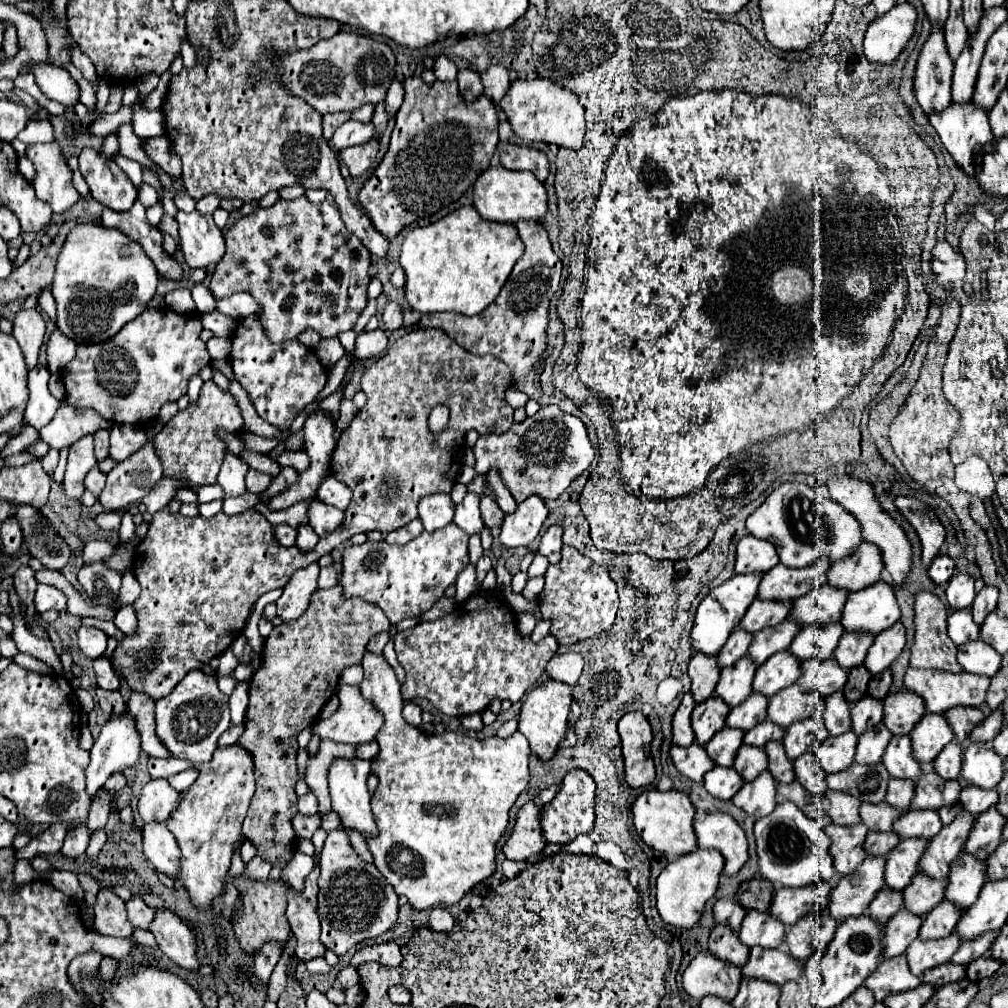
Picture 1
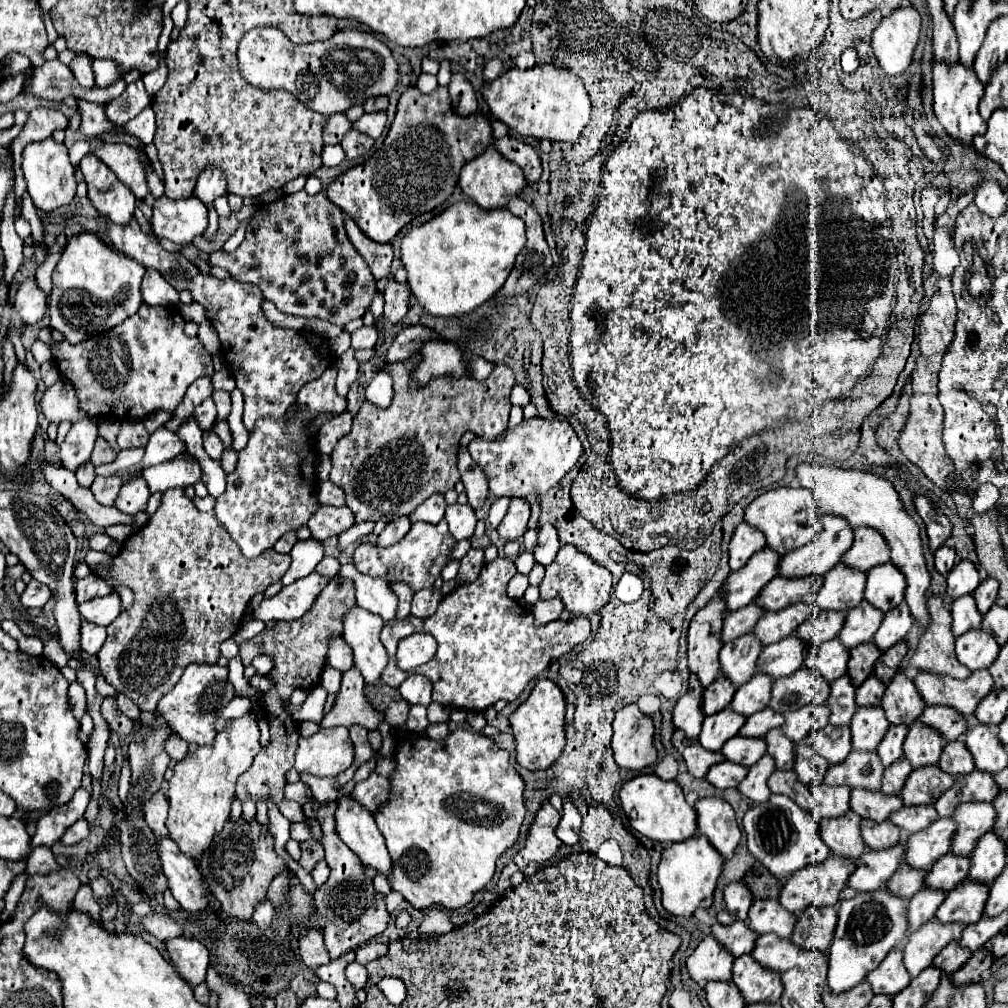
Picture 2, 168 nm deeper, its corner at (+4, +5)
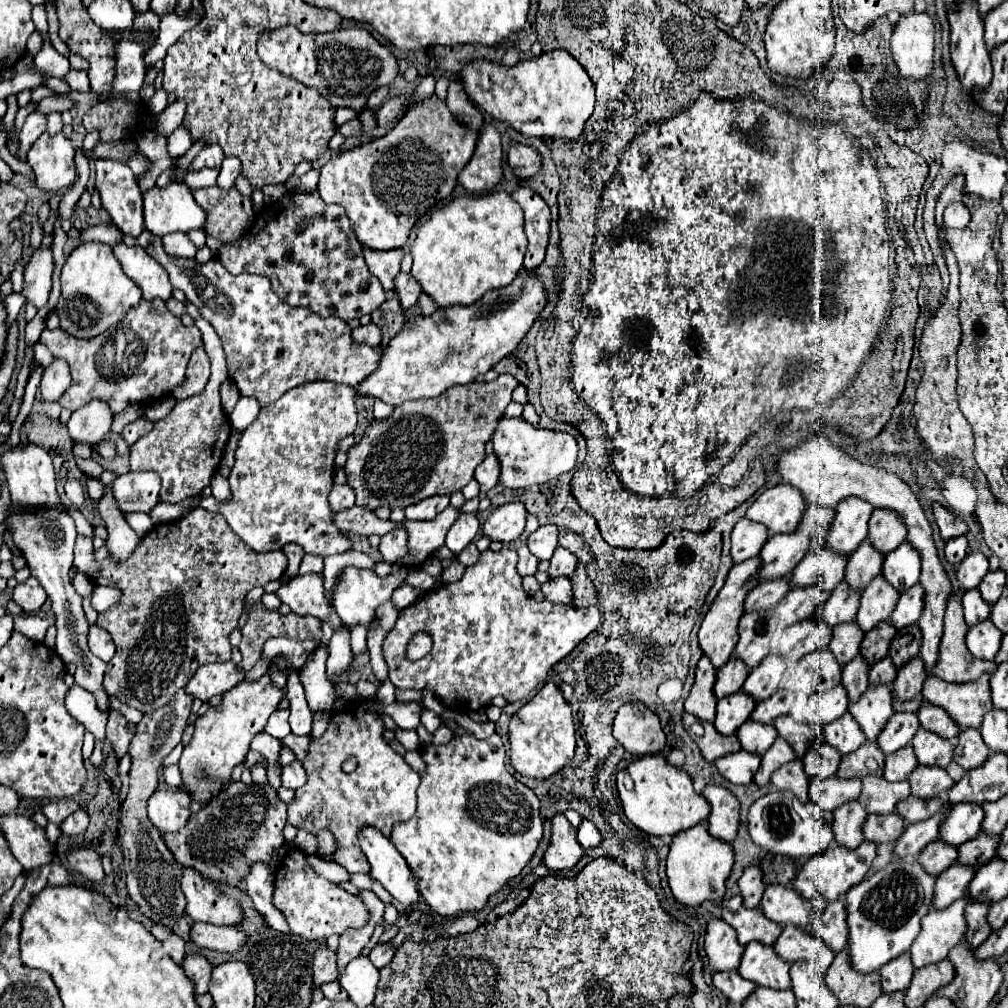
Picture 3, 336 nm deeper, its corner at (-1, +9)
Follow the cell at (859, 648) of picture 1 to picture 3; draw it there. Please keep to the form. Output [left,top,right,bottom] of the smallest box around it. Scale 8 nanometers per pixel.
[857,576,899,632]

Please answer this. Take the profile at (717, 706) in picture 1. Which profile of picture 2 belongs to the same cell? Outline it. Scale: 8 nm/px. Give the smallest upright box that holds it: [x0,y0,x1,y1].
[702,676,736,716]

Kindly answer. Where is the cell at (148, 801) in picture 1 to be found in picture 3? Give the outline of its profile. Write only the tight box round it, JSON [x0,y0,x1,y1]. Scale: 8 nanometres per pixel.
[147,790,191,830]

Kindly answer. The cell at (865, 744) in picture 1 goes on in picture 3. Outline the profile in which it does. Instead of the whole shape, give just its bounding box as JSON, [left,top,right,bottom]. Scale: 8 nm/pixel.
[849,686,893,740]

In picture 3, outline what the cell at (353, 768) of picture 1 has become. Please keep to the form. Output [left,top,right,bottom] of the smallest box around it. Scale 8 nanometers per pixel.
[359,826,419,908]

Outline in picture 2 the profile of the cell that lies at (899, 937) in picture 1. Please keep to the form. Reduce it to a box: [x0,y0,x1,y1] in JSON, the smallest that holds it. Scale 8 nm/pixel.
[908,888,946,932]

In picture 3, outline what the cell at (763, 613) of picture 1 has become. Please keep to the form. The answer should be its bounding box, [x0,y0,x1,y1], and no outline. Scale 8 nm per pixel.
[789,548,847,594]

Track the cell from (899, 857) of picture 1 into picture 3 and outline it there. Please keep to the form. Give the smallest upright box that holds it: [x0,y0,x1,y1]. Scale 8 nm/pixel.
[937,804,983,846]

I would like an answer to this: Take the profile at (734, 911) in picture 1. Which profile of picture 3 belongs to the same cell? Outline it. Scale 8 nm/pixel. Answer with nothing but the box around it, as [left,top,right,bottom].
[739,866,765,908]

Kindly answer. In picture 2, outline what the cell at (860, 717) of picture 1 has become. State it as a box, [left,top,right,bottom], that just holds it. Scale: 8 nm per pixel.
[856,676,886,706]

